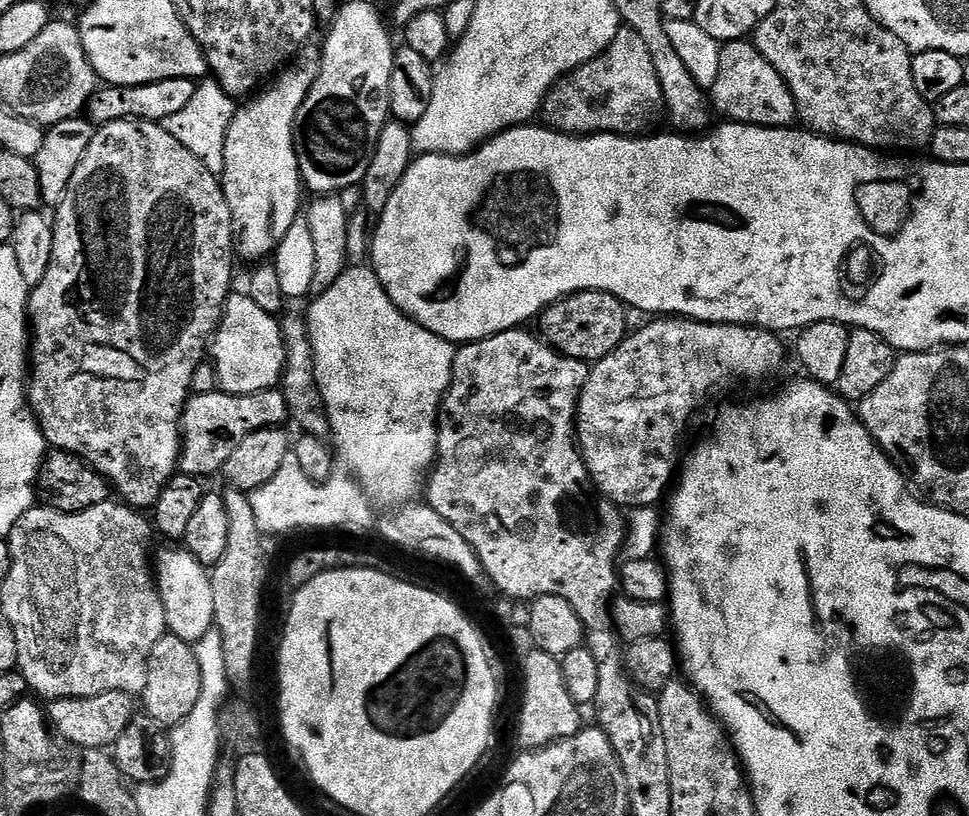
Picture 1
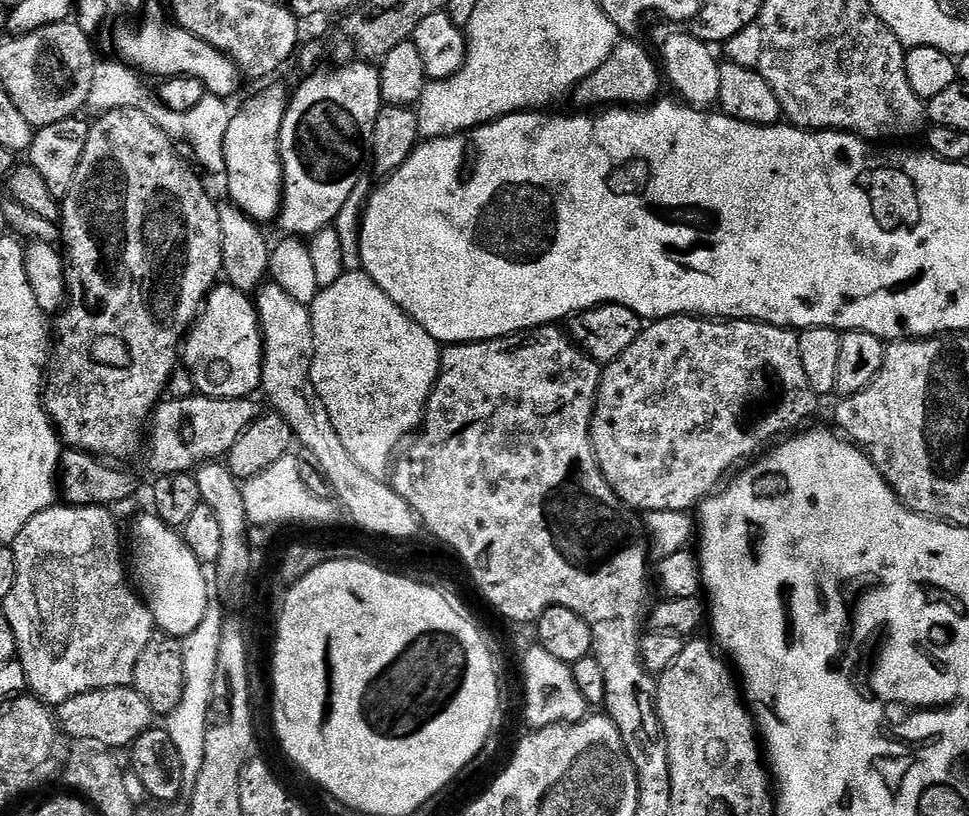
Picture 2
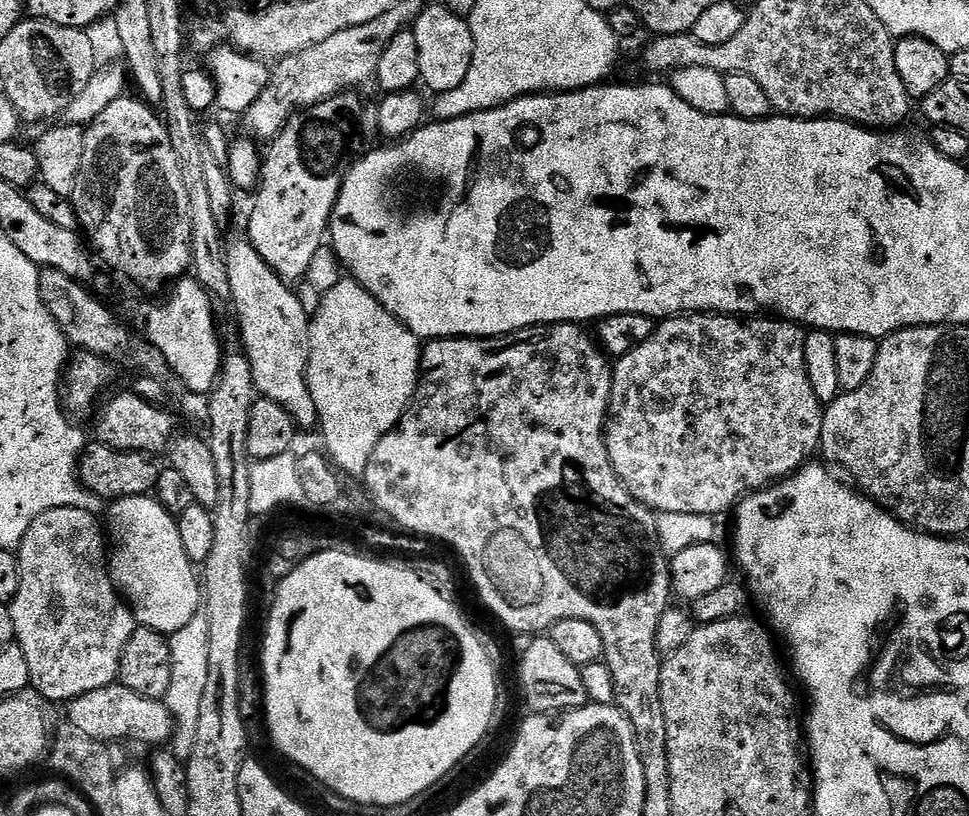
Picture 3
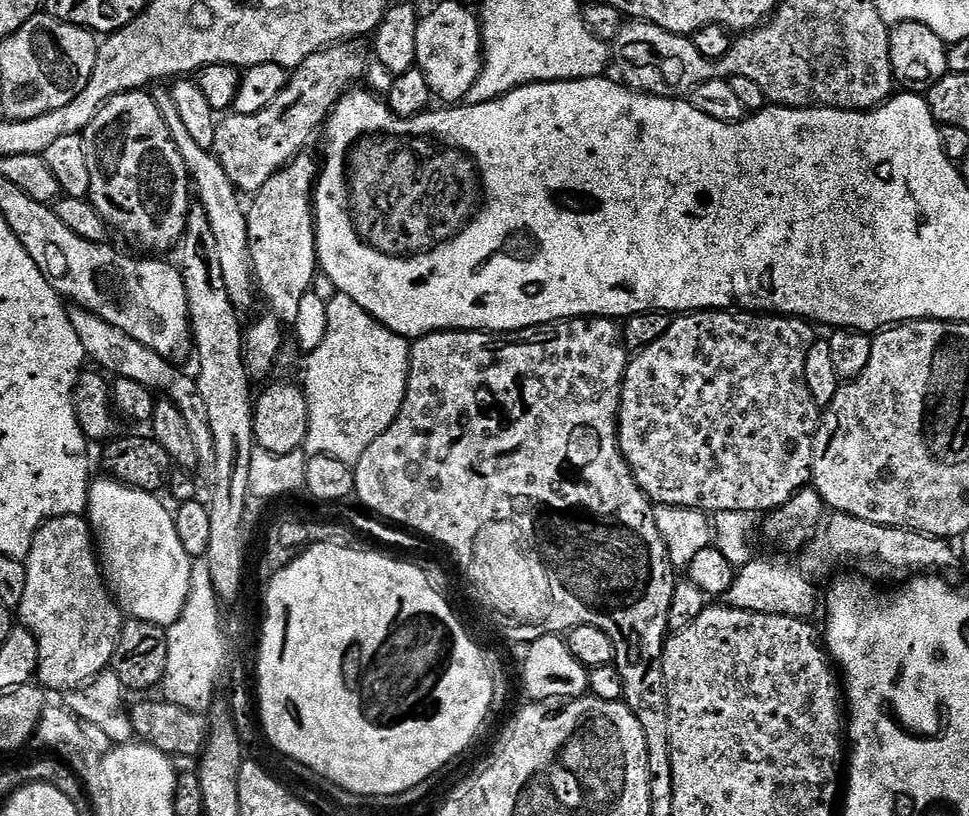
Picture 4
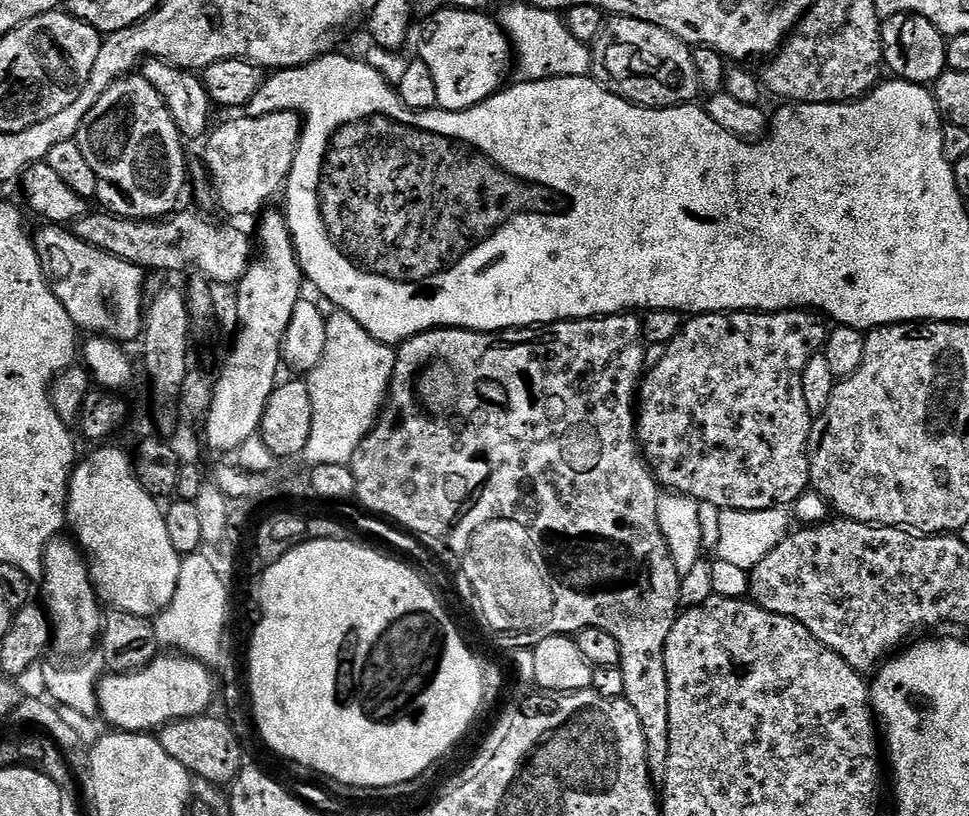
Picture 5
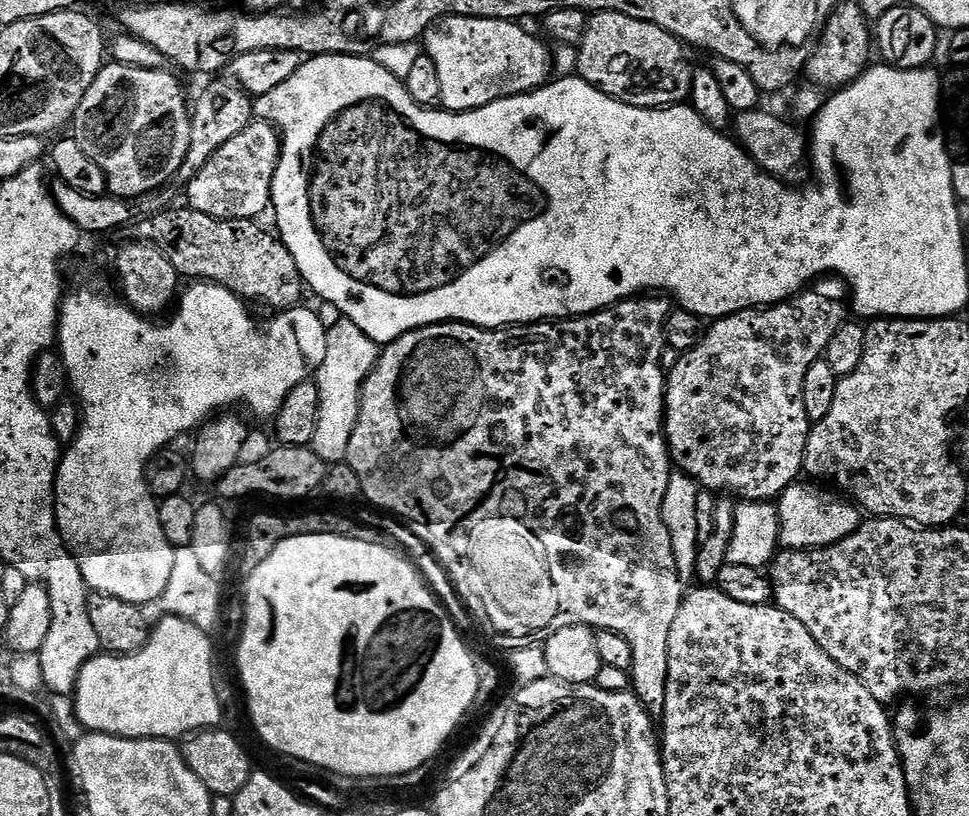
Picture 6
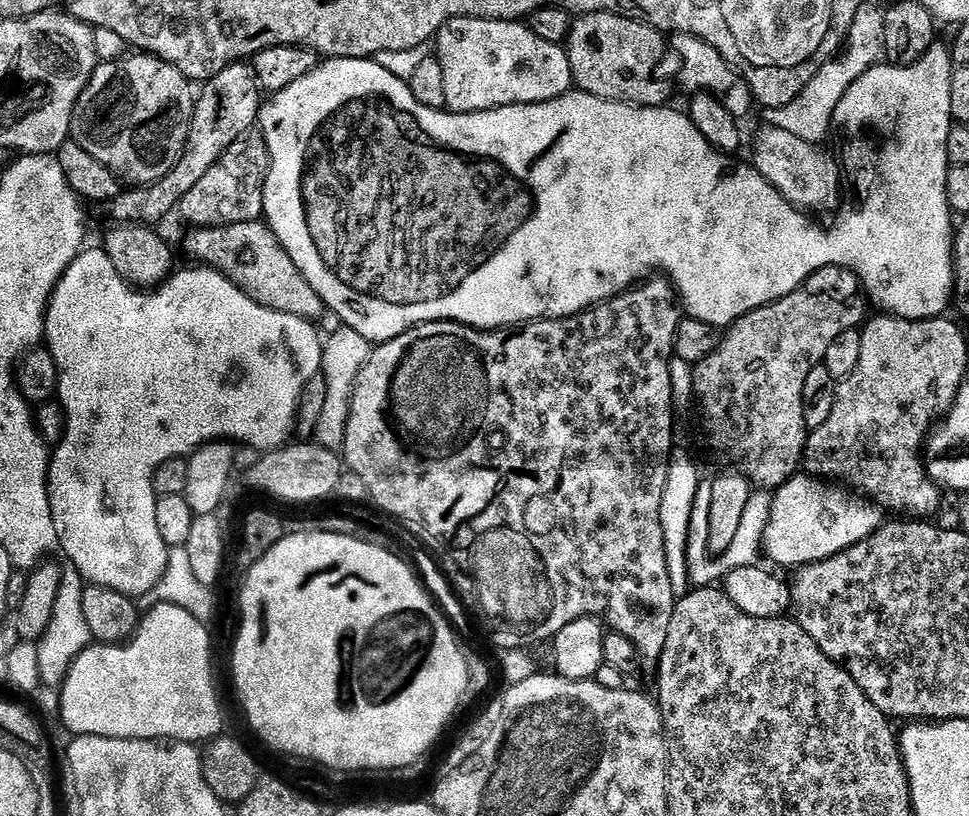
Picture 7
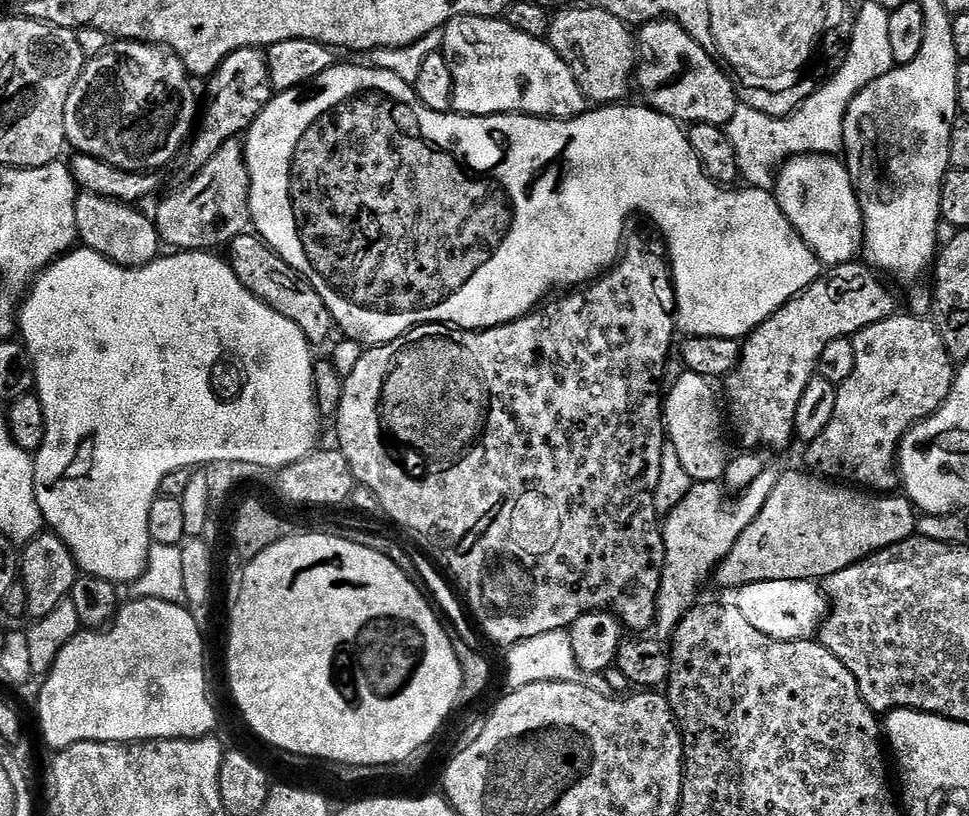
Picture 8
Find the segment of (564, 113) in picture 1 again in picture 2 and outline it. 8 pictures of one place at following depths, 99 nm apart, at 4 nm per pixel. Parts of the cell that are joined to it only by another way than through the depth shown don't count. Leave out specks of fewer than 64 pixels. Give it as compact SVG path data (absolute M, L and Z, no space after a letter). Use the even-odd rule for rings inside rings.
M624 38L617 43L616 48L590 74L574 89L574 97L580 104L585 104L585 109L596 110L601 106L647 106L657 99L656 91L662 84L662 72L657 61L640 44L635 44L632 38ZM656 63L656 64L655 64Z

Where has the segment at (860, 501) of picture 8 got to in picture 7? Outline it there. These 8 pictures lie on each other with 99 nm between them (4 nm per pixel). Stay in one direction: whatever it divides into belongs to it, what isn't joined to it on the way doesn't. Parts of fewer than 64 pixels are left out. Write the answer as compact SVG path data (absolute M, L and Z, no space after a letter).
M797 474L787 480L781 488L775 489L768 524L762 533L762 552L764 556L768 555L774 563L781 564L782 567L789 568L789 570L795 570L806 564L830 558L834 554L862 542L870 534L877 532L885 520L885 513L879 504L861 498L855 491L845 490L835 483L825 482L815 476Z

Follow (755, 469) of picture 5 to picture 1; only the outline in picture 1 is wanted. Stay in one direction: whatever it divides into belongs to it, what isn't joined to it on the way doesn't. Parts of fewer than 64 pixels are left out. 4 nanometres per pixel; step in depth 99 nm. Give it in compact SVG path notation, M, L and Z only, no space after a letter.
M652 318L645 328L629 331L621 344L606 358L595 361L588 369L588 377L584 388L580 392L580 400L576 404L576 443L580 450L580 457L584 459L586 470L592 479L592 485L603 499L609 500L621 510L633 508L651 508L659 505L665 499L666 493L673 487L678 476L678 465L682 460L680 439L688 428L688 423L696 416L696 411L708 400L708 391L720 392L723 388L732 388L736 380L744 384L760 384L771 376L776 376L784 368L784 344L779 335L768 331L767 328L754 328L746 324L702 324L699 320L687 318Z

